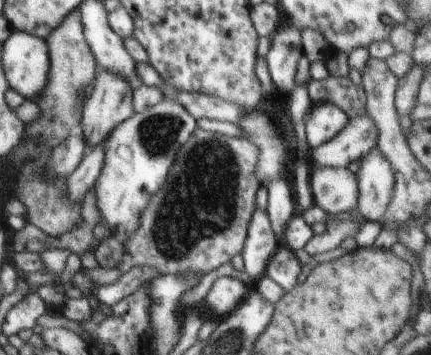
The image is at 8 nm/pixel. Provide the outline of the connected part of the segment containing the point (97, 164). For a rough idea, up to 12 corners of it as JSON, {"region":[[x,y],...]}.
{"region":[[104,143],[88,149],[66,181],[67,197],[82,203],[105,157]]}

